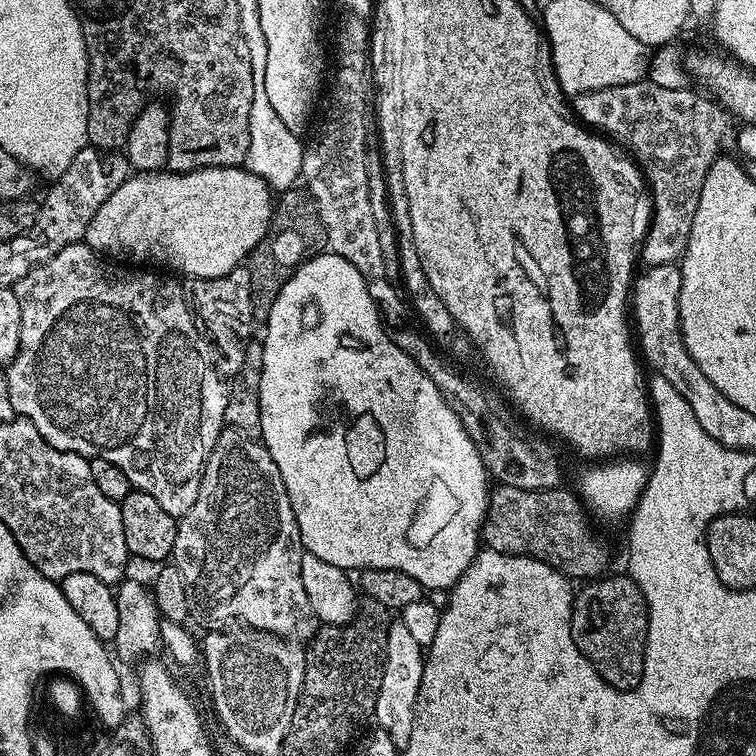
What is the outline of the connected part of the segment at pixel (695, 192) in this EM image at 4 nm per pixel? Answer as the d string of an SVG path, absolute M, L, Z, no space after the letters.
M645 78L622 86L606 86L602 90L583 92L571 101L573 110L577 112L575 115L589 129L603 134L609 141L631 153L648 181L648 190L652 194L652 221L648 223L648 232L638 249L638 256L649 268L676 264L683 257L690 242L690 226L694 226L694 210L698 210L702 182L706 182L710 166L716 161L716 157L721 155L723 148L720 147L727 140L729 143L730 133L733 131L733 121L729 113L707 95L692 91L691 87L658 86L652 79Z

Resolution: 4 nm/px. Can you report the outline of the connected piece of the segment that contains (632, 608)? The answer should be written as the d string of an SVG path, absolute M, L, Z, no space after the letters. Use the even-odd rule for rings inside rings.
M627 575L597 578L585 583L572 601L570 632L580 651L596 668L601 678L620 691L631 691L640 684L648 644L648 607L642 590Z

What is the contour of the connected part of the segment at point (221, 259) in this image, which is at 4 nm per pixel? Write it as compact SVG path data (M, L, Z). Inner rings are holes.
M244 166L199 168L193 172L142 172L129 175L128 180L102 202L86 230L83 243L120 262L131 262L136 266L161 264L164 267L161 269L181 272L176 274L194 280L222 278L230 274L230 270L241 267L258 242L262 242L273 211L273 189L268 187L264 177L255 176Z

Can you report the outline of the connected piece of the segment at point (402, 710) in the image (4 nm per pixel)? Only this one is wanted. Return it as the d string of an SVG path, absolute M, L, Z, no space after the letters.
M399 618L393 619L386 634L382 686L378 690L374 721L376 720L375 727L390 737L397 746L403 746L410 738L425 655L425 649L418 646L418 642L411 636L406 625Z

